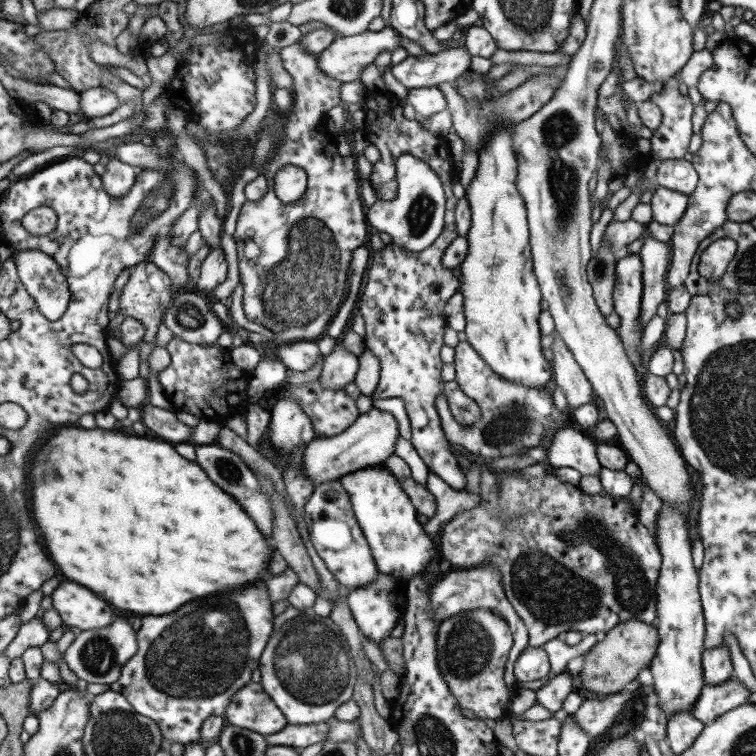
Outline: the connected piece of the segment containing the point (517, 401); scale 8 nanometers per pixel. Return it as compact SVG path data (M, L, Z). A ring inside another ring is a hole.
M459 341L454 350L454 381L462 393L475 401L480 408L479 420L471 426L455 422L453 414L447 408L437 408L441 430L450 444L458 444L467 452L483 457L487 462L497 461L500 457L525 455L525 452L537 454L541 437L547 430L555 430L570 422L569 412L557 412L551 400L552 387L519 386L507 382L491 372L487 362L465 341Z

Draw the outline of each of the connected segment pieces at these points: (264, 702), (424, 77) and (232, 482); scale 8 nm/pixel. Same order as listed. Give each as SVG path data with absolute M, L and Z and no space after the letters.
M250 681L237 689L227 702L223 717L231 726L251 729L263 736L275 734L287 724L275 703L263 692L260 681Z
M448 43L448 47L435 55L408 56L399 64L389 67L390 74L405 88L427 88L427 86L437 86L441 82L453 83L463 73L469 71L470 55L466 49L460 48L459 43Z
M204 444L194 446L196 454L199 458L195 458L195 462L199 464L199 468L207 474L207 478L211 478L211 482L215 482L223 492L227 492L229 496L233 496L235 503L241 506L241 509L255 522L257 529L264 538L267 538L268 544L273 546L271 535L272 513L266 494L261 491L257 480L247 465L241 460L237 454L217 445Z

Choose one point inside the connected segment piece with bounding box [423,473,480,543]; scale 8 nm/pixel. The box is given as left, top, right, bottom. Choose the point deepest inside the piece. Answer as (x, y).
(450, 501)

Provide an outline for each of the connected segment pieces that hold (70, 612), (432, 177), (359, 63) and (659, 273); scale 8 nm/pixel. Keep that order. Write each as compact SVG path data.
M73 582L57 584L50 597L64 628L99 629L109 626L116 618L107 602Z
M403 154L396 158L396 196L393 200L377 199L370 207L365 207L365 218L369 226L378 232L386 232L391 242L404 249L419 252L427 248L442 231L445 195L437 174L419 158Z
M390 27L378 32L363 32L347 37L336 37L318 56L318 68L330 78L342 82L353 82L360 79L362 69L372 64L381 52L393 52L400 47L400 35Z
M643 224L643 244L637 253L642 264L641 311L639 311L639 326L645 326L655 309L666 300L666 273L669 266L669 243L661 242L648 236L648 226Z

